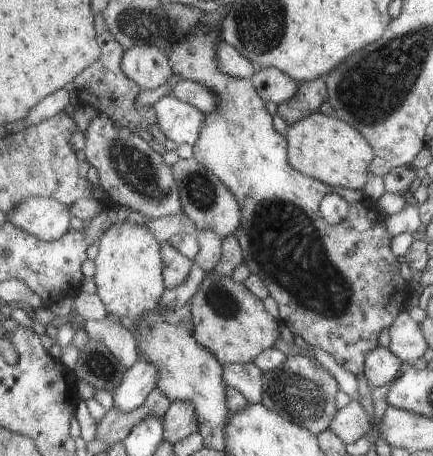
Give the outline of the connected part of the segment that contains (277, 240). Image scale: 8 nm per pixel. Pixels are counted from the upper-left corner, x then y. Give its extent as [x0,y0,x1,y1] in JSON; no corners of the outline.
[169,25,409,376]

